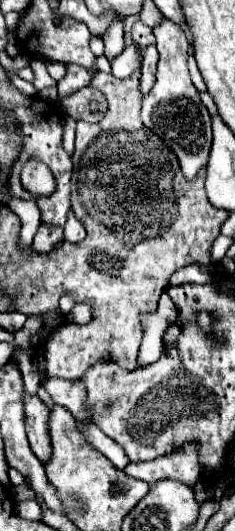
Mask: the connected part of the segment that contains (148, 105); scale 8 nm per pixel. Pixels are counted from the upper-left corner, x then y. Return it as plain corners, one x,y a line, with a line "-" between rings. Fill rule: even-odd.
163,17
161,23
153,27
153,35
157,37
157,49
161,59
157,65
157,83
153,91
147,97
143,97
141,119
145,127
157,133
159,139
163,139
163,143
177,155
183,177
187,181
193,181
209,161
211,141
213,141
211,117
199,99
199,91
195,89
189,77
189,69
187,69
189,41
183,27

